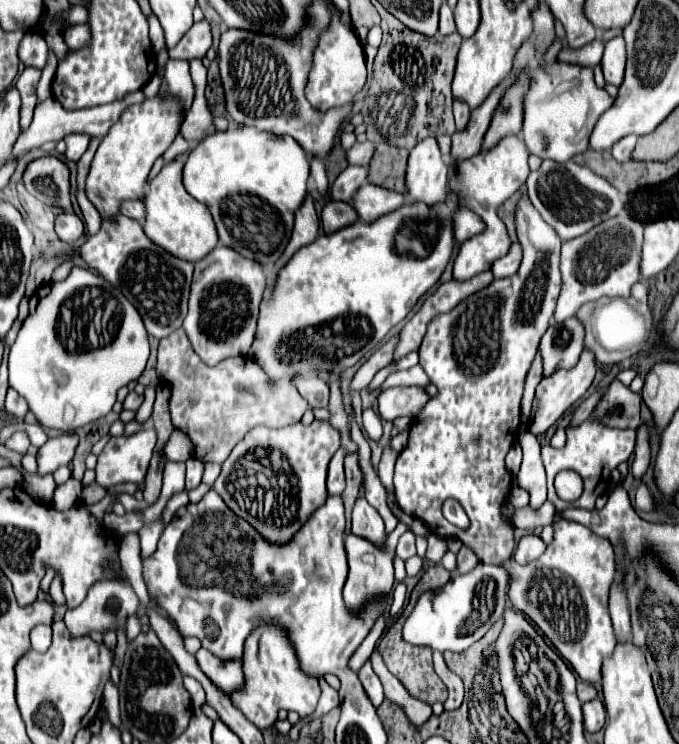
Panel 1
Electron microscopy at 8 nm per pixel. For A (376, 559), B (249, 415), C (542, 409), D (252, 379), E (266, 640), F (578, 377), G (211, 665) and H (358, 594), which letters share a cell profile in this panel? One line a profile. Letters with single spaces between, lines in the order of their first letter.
A H
B D
C F
E
G

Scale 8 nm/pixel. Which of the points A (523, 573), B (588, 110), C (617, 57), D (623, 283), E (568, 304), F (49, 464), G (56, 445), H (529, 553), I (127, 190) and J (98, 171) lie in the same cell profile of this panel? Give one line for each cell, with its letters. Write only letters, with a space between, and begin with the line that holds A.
A
B
C
D E
F G
H
I J

